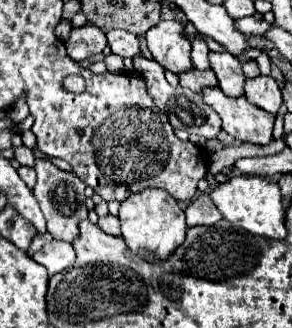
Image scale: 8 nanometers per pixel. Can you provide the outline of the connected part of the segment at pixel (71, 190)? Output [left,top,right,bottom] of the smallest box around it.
[33,160,87,242]

